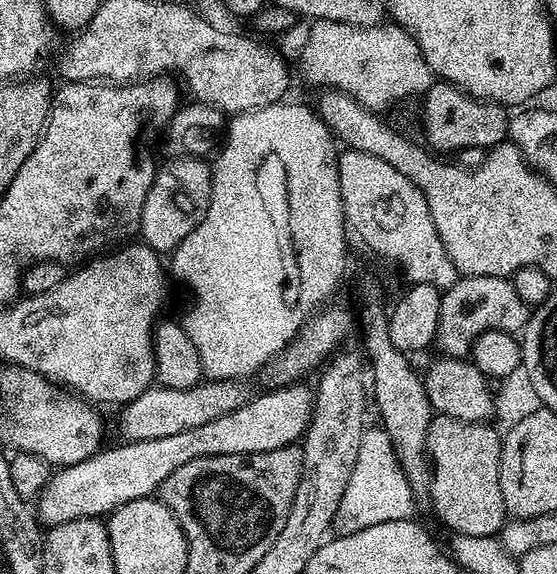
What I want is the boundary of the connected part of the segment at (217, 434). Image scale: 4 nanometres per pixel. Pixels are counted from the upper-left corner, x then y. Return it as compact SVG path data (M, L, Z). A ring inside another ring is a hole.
M289 384L268 388L265 394L249 397L242 408L230 412L226 416L218 416L210 420L210 424L198 424L198 428L186 428L174 436L158 436L158 440L138 440L137 442L121 441L120 446L101 448L94 456L82 460L73 466L61 466L49 477L47 484L41 488L34 499L36 517L45 527L66 524L79 518L100 518L117 510L122 504L139 498L151 498L163 486L182 464L190 464L190 460L198 460L206 456L226 456L227 454L261 454L277 450L283 446L291 446L303 439L308 423L312 421L314 394L304 384Z

